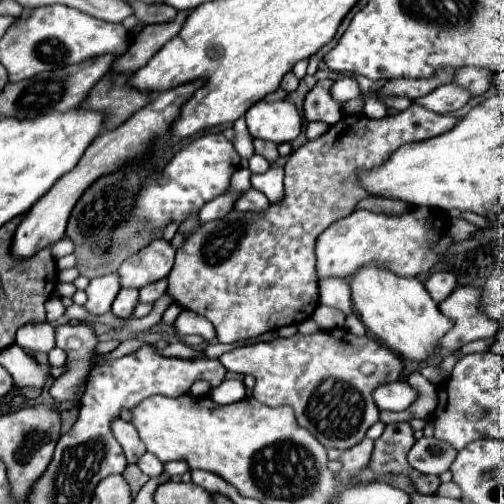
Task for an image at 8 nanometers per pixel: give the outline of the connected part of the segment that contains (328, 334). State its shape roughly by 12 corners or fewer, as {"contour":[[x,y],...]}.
{"contour":[[316,331],[218,357],[254,375],[326,449],[380,419],[402,359],[368,335]]}

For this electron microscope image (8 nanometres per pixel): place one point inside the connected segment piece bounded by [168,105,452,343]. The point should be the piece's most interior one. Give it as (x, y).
(248, 273)

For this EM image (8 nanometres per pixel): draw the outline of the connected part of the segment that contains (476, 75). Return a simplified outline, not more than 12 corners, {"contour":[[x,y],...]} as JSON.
{"contour":[[462,67],[452,83],[476,97],[492,87],[492,73]]}

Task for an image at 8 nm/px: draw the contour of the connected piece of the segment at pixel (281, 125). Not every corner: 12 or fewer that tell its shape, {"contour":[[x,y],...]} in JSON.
{"contour":[[258,101],[244,119],[254,139],[292,143],[302,117],[290,101]]}

